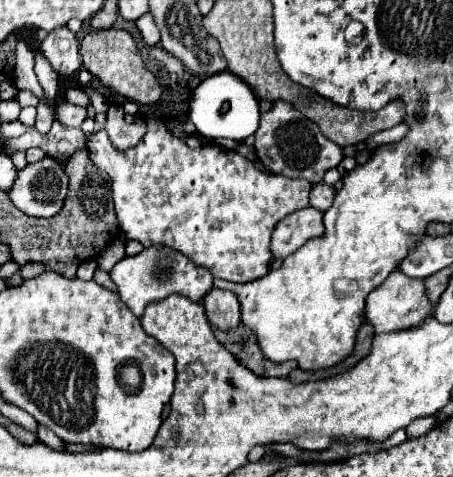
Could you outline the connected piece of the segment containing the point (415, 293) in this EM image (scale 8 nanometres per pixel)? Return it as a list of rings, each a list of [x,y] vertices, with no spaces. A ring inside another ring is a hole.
[[[401,270],[391,272],[389,278],[379,288],[375,288],[375,292],[367,296],[367,304],[365,304],[365,316],[373,324],[375,334],[399,332],[399,330],[421,326],[429,316],[433,316],[433,310],[435,306],[429,302],[425,294],[423,280],[409,278]]]

